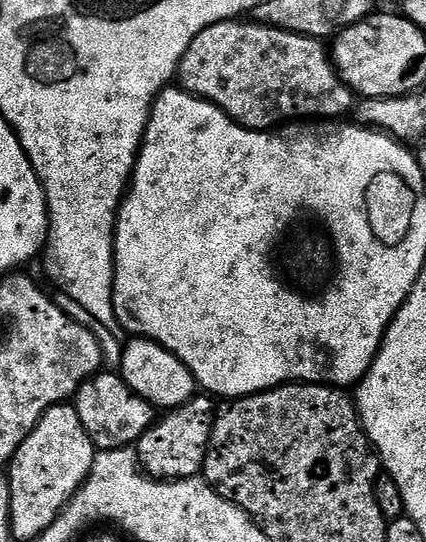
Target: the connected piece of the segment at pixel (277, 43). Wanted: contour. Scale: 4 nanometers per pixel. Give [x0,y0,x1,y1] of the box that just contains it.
[177,19,357,131]

